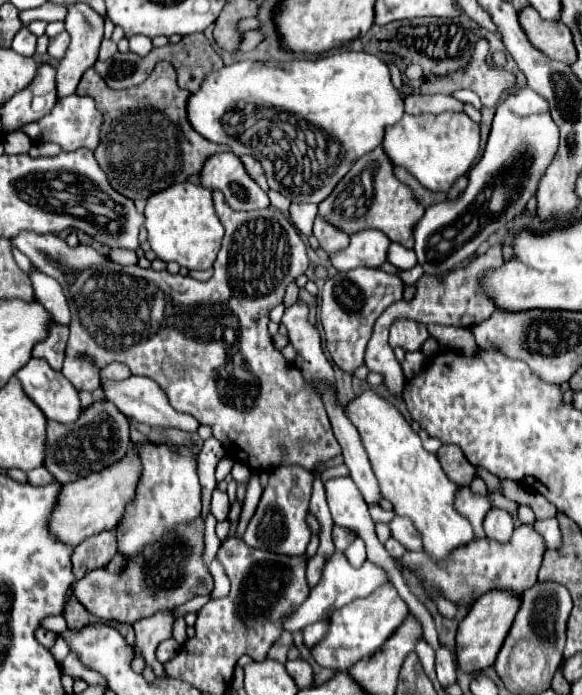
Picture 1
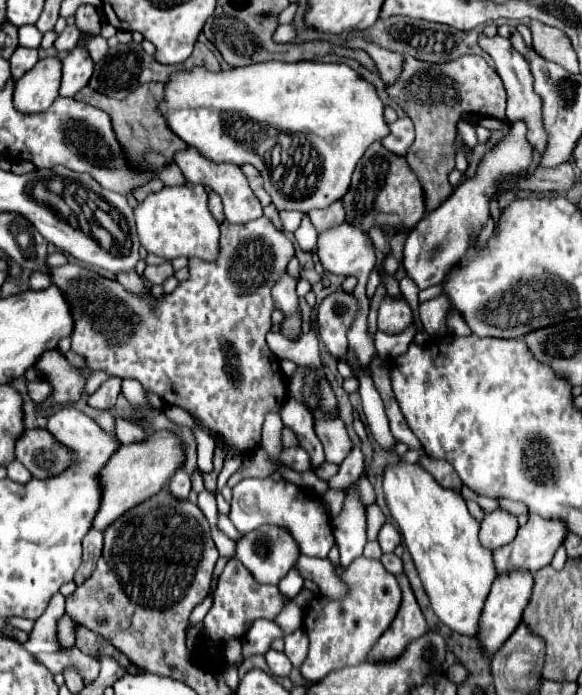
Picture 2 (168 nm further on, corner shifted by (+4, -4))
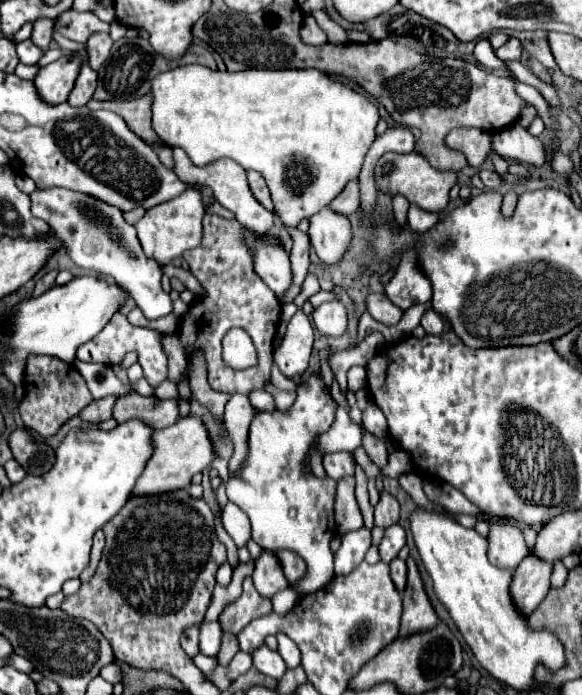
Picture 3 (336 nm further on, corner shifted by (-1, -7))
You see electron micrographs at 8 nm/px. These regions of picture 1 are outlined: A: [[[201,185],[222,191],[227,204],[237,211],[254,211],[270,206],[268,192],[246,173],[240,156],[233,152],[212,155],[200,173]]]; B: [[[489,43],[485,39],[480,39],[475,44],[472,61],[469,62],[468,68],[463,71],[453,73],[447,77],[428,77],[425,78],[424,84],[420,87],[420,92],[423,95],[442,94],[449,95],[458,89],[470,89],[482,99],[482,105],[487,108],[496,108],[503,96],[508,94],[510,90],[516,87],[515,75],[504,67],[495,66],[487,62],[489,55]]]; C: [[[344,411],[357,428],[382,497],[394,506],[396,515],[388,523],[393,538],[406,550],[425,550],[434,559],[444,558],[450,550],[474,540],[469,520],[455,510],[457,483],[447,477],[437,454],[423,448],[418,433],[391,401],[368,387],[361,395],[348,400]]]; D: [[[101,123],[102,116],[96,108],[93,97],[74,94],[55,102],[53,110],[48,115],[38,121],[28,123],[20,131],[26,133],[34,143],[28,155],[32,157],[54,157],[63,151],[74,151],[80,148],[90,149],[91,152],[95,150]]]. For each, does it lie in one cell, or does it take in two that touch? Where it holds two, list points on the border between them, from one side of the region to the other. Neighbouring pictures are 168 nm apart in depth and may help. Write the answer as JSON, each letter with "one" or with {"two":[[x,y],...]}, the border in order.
{"A":"one","B":"one","C":{"two":[[396,515],[408,516],[412,520],[420,534],[424,549]]},"D":{"two":[[34,143],[42,141],[55,142],[63,150]]}}

